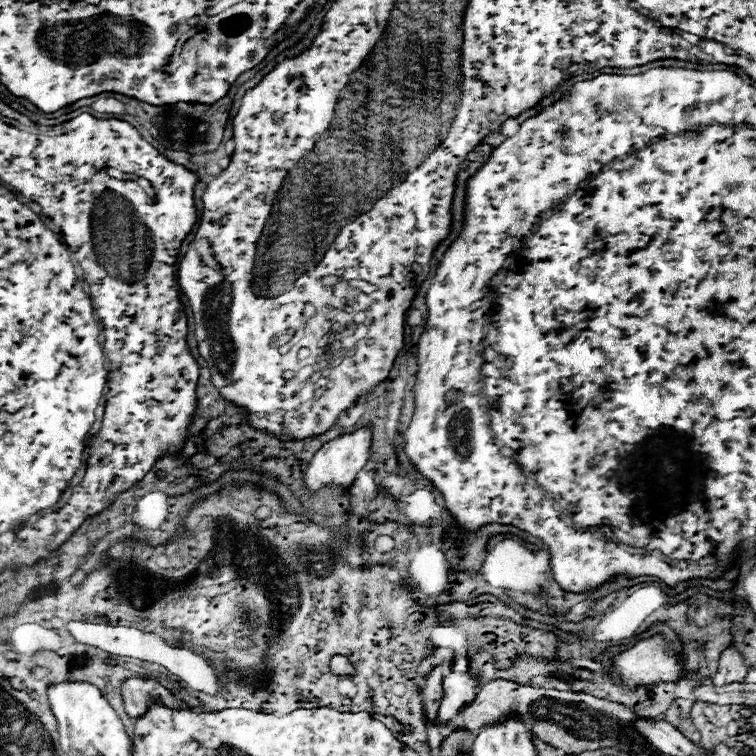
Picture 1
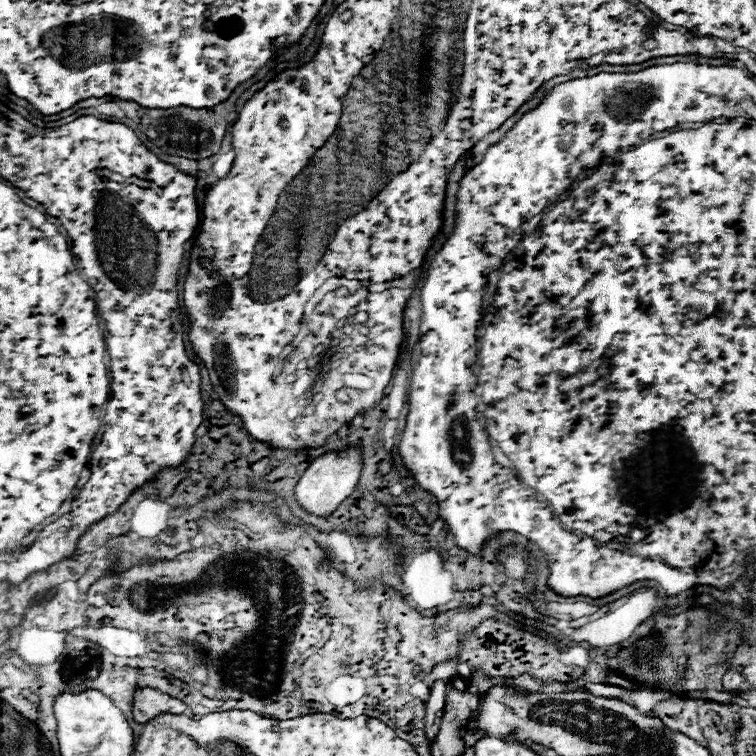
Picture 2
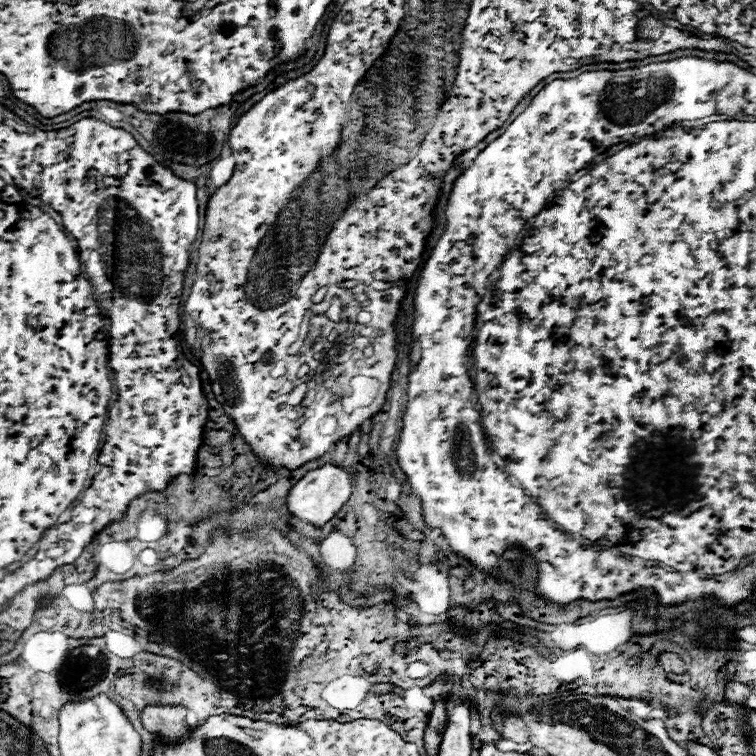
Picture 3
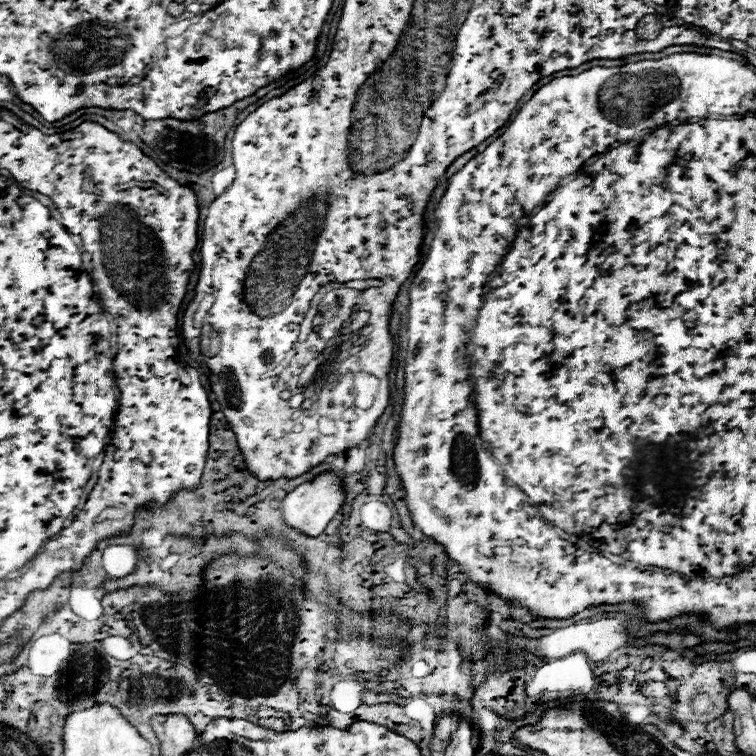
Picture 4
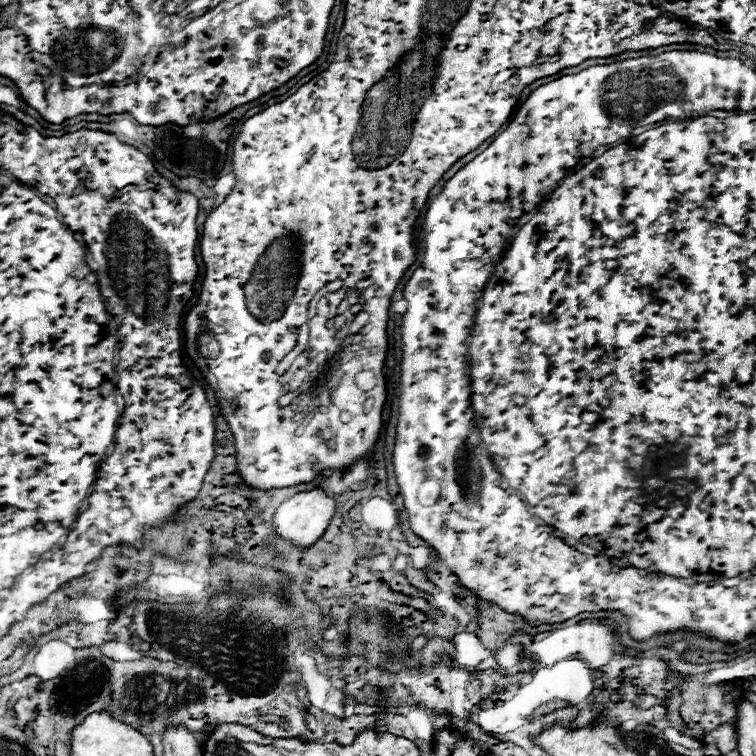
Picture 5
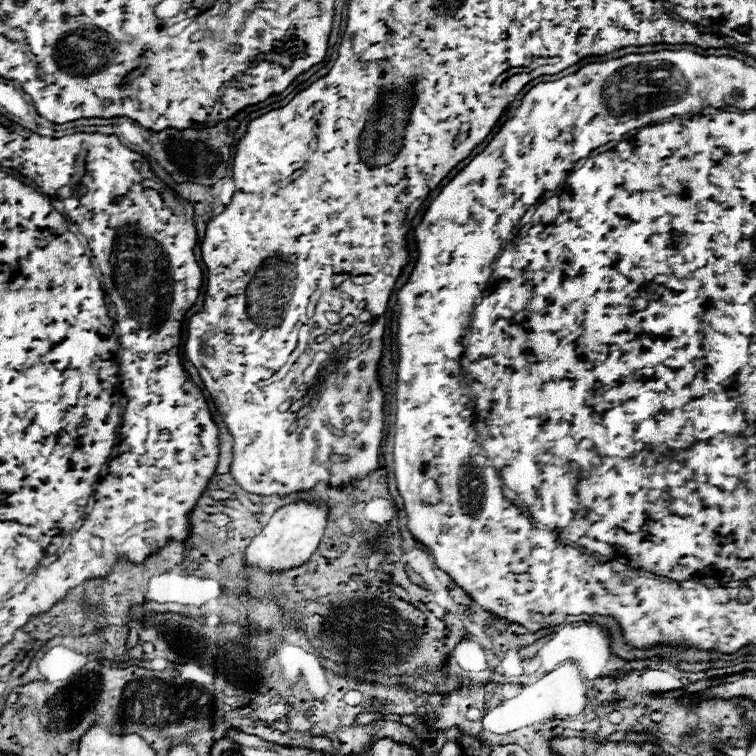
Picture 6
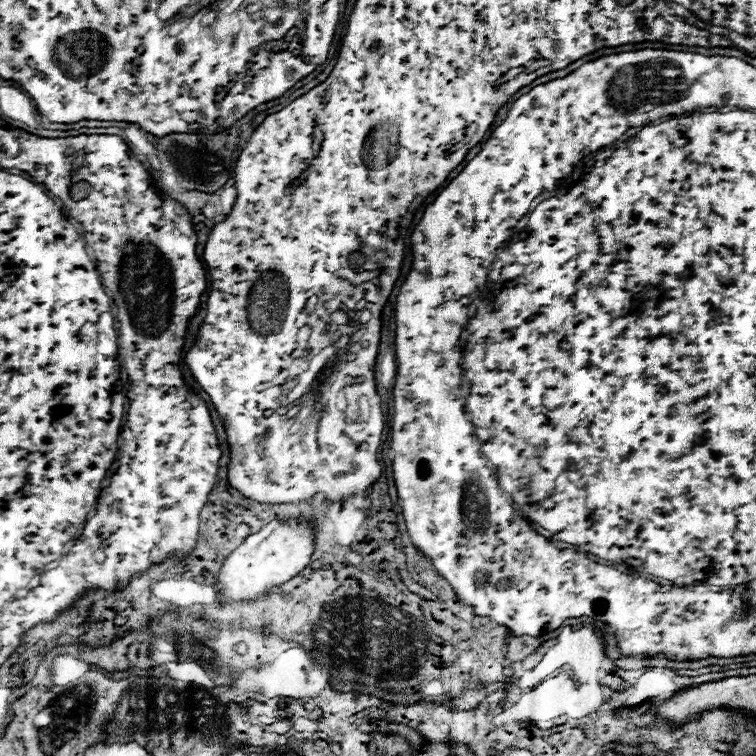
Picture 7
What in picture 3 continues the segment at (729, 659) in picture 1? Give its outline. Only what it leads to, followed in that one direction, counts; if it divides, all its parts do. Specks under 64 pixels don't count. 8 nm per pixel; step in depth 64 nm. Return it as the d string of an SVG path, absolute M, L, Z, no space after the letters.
M728 682L726 686L726 702L730 706L738 706L742 710L746 710L744 702L750 698L750 688L740 684L740 682Z

